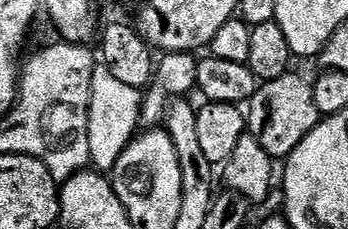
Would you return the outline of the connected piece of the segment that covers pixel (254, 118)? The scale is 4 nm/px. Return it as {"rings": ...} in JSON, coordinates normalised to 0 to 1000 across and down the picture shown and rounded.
{"rings":[[[848,323],[756,354],[707,454],[710,590],[741,603],[741,638],[753,638],[753,655],[764,655],[793,707],[828,686],[868,603],[920,546],[922,520],[894,362]]]}

